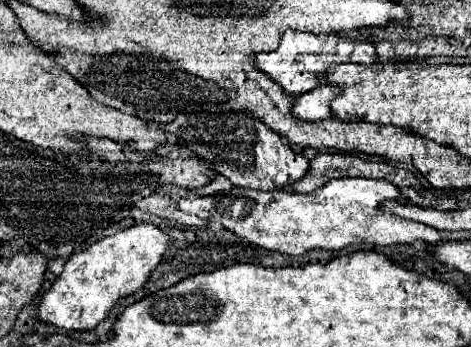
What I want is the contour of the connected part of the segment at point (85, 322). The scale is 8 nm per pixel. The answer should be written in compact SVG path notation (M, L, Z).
M135 224L131 228L125 228L113 236L105 236L101 240L97 240L93 246L89 246L87 250L75 252L69 256L69 260L65 262L63 272L57 276L57 280L51 284L51 288L43 294L41 306L39 306L39 320L49 322L57 328L65 328L65 330L91 330L93 326L97 326L109 312L109 308L123 296L133 294L135 290L139 290L151 276L151 272L163 262L165 252L171 248L171 238L159 230L159 226L155 224Z

